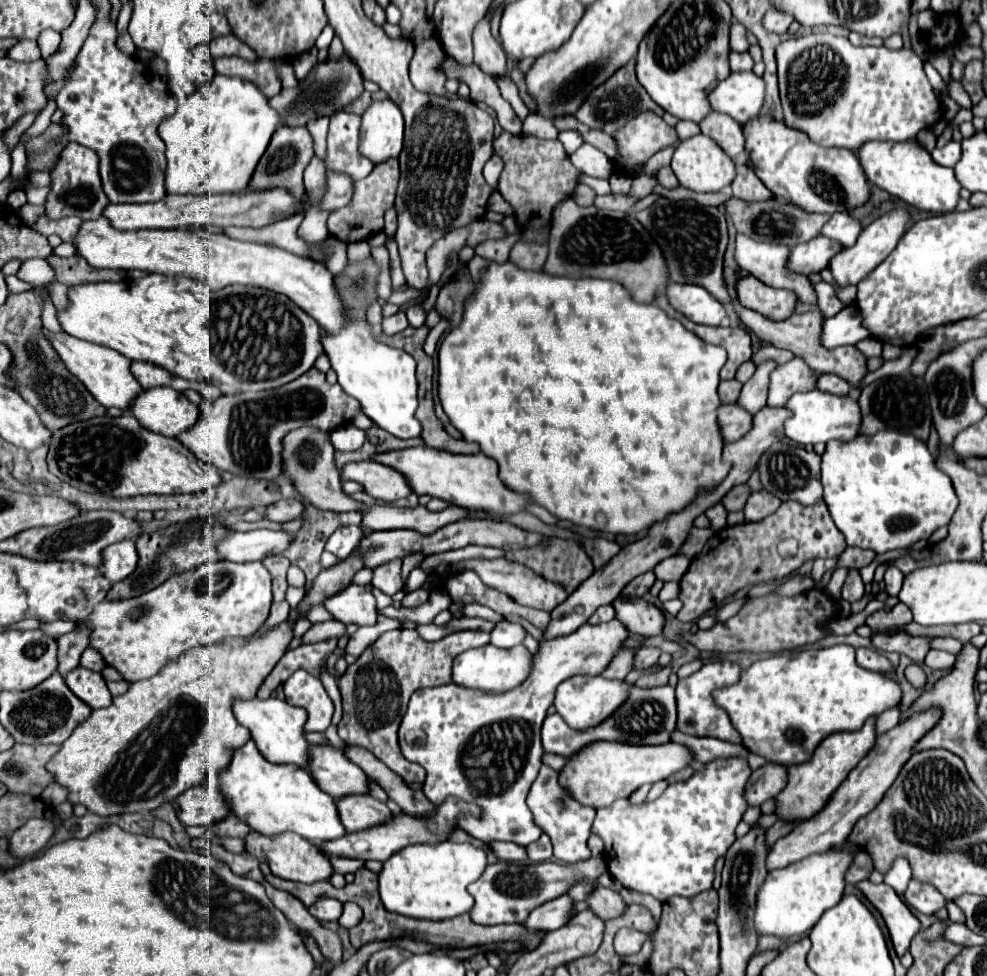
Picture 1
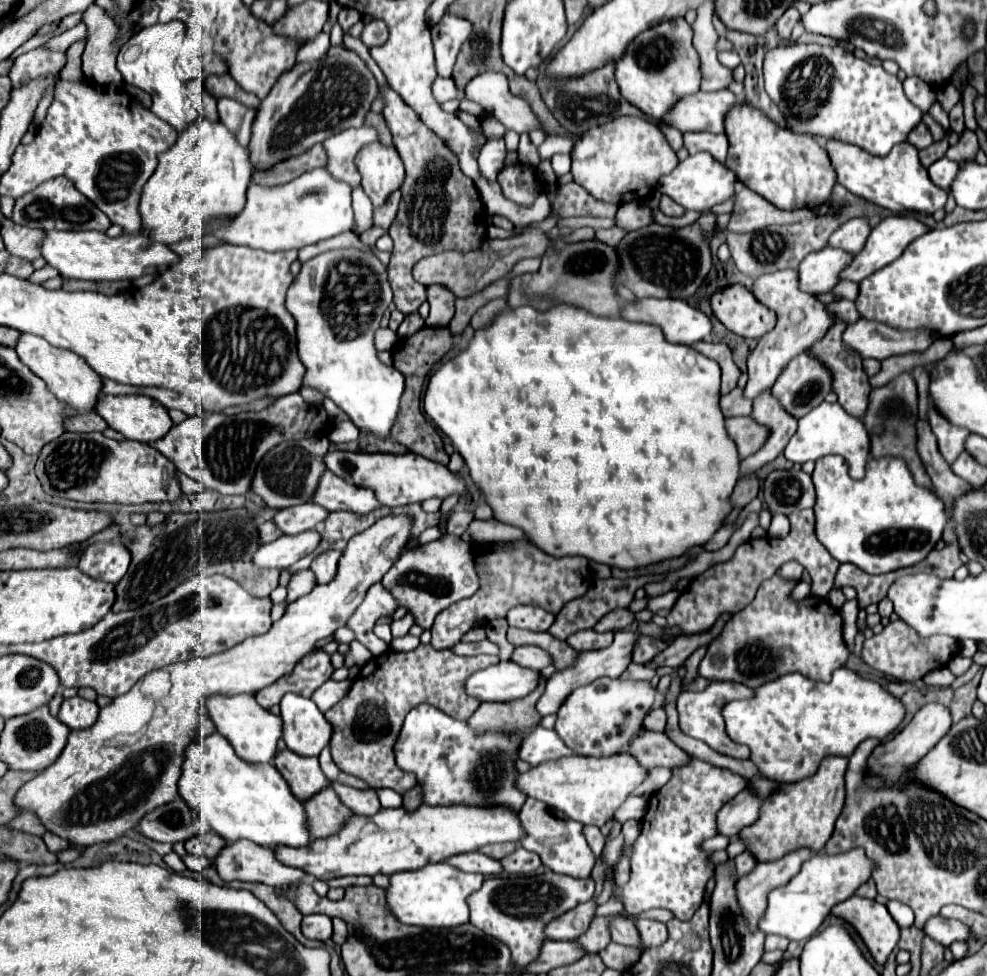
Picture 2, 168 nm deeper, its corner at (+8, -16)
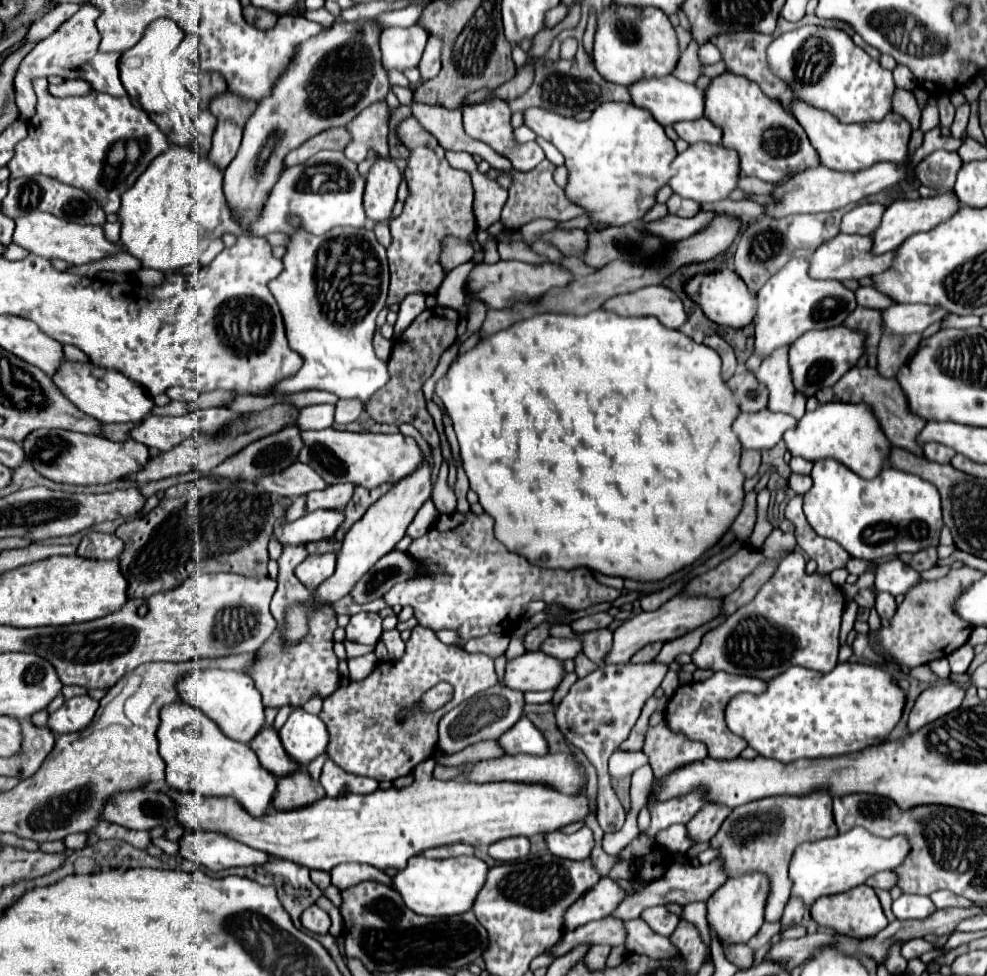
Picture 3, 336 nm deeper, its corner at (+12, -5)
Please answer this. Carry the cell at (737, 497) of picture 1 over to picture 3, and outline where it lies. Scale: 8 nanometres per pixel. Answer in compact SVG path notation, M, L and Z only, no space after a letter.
M744 449L742 459L740 459L740 471L744 473L744 477L746 479L754 477L758 473L758 467L760 467L760 451Z

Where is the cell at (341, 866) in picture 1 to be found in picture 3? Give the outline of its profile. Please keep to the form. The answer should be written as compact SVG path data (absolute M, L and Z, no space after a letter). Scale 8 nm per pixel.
M352 863L336 865L336 869L332 869L330 875L332 875L332 885L336 885L340 891L368 879L390 885L390 877L372 865L352 865Z

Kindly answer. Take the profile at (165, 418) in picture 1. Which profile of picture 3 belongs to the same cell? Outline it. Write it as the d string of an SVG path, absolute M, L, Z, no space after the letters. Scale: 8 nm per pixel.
M64 361L62 369L52 379L78 409L98 419L100 423L138 423L144 417L148 417L156 407L152 397L144 393L140 385L136 385L134 381L128 381L128 377L124 377L122 373L106 371L92 363L82 365L82 363Z

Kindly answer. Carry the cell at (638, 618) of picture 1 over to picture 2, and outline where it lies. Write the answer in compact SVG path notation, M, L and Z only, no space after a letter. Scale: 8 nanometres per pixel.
M642 636L634 648L634 656L632 660L636 664L650 664L654 660L654 656L658 652L662 652L668 644L662 642L660 638L652 638L652 636Z

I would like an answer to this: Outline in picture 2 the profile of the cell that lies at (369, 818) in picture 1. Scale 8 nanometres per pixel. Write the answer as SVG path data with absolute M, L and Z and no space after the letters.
M324 788L314 794L310 800L304 800L304 812L308 822L308 832L312 838L326 838L338 832L342 822L352 816L352 810L346 808L332 788Z

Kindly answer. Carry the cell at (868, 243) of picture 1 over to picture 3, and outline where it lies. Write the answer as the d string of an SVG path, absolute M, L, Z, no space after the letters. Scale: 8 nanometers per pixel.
M944 193L944 195L938 195L938 197L918 199L918 201L894 201L884 211L880 227L872 233L872 253L882 255L882 253L888 253L888 251L894 251L910 235L920 233L920 231L930 231L932 227L936 227L942 221L946 221L948 217L952 217L956 211L958 211L958 199L954 197L954 193Z

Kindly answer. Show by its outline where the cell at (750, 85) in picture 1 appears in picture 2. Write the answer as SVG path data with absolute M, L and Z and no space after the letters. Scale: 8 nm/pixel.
M728 90L694 92L678 100L664 116L662 124L684 132L724 132L726 112L738 104L736 96Z

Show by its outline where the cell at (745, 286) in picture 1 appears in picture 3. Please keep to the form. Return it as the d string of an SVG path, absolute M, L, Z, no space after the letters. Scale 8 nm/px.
M720 269L716 273L696 275L686 283L686 293L692 301L696 301L708 319L726 327L746 327L756 317L756 297L748 291L744 281L732 269Z

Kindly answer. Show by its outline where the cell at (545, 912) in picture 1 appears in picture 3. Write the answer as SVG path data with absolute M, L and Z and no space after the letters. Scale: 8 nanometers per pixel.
M602 877L586 895L582 895L564 913L564 931L572 931L596 919L608 917L624 899L624 889L610 877Z

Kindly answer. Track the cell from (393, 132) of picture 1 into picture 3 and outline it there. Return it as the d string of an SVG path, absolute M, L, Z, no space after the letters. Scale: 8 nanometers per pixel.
M378 157L366 175L364 191L364 209L368 219L384 221L390 217L390 211L396 203L396 191L402 181L402 173L394 161Z

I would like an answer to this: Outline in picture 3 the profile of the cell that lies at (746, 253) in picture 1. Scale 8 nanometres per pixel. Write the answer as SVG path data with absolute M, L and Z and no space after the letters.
M792 259L784 269L772 275L758 291L758 315L754 335L754 355L766 359L774 349L790 345L802 333L810 329L828 329L844 321L844 317L856 309L854 293L840 281L816 281L808 277L808 261Z

